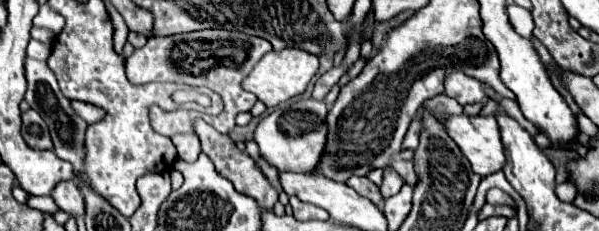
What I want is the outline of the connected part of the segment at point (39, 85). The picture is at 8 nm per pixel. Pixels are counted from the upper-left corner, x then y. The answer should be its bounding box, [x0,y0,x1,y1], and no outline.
[25,59,87,177]

